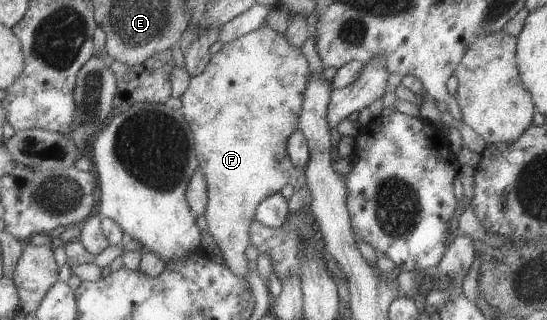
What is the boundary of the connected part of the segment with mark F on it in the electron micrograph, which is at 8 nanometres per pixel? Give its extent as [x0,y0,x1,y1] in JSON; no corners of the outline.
[178,25,309,282]

